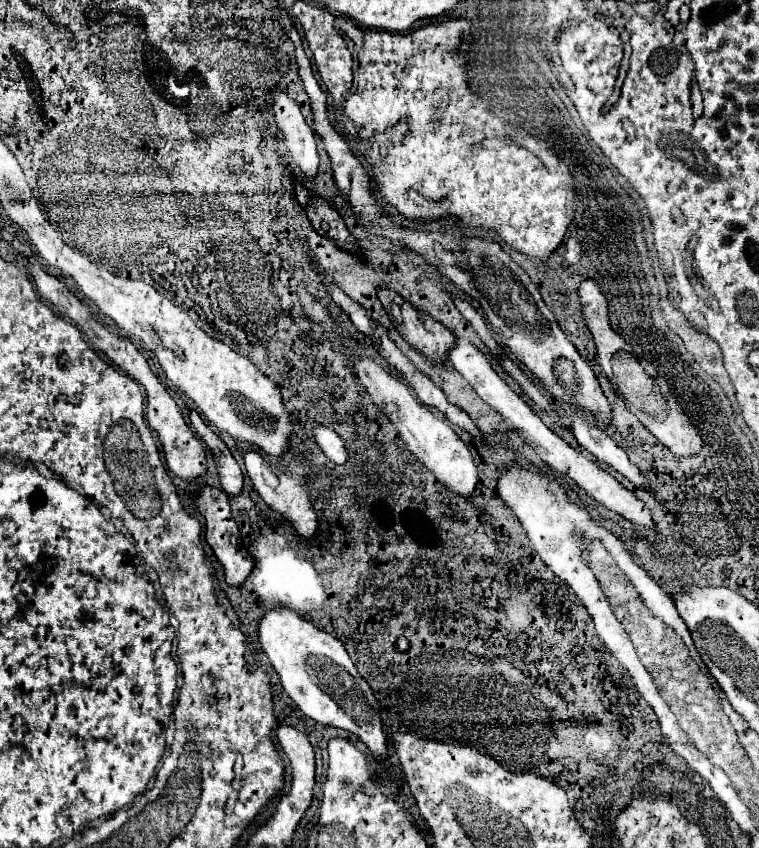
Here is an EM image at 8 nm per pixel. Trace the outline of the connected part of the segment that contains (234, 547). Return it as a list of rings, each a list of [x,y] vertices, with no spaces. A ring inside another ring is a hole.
[[[202,486],[200,492],[198,492],[198,498],[194,498],[194,506],[196,510],[206,518],[206,542],[210,544],[210,548],[214,550],[218,562],[222,564],[224,568],[224,574],[226,574],[226,582],[230,586],[240,586],[244,584],[244,580],[248,578],[248,574],[252,572],[254,568],[254,560],[252,556],[248,554],[246,546],[242,544],[242,538],[240,538],[240,530],[238,530],[238,524],[234,522],[232,514],[230,514],[230,506],[228,506],[228,498],[222,490],[218,488],[210,488],[210,486]]]

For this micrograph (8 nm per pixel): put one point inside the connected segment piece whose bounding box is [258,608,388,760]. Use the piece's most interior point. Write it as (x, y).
(315, 669)

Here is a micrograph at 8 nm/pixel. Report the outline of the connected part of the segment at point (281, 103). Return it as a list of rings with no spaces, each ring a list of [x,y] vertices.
[[[276,90],[274,94],[276,96],[272,100],[270,112],[278,126],[278,132],[282,134],[282,140],[286,142],[286,148],[294,164],[304,174],[304,178],[314,182],[318,174],[318,152],[314,132],[306,124],[300,106],[296,104],[294,98],[286,94],[286,90]]]

